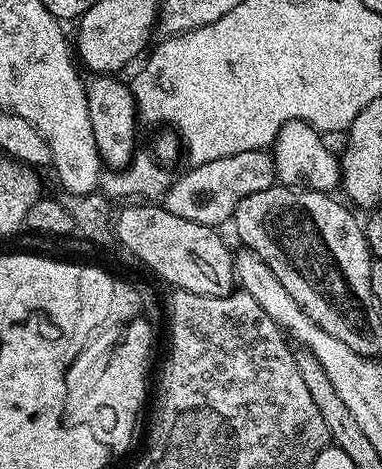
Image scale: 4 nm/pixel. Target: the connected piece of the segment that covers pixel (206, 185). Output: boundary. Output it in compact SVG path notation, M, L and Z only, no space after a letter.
M269 150L235 152L226 158L211 160L207 164L186 171L182 178L174 177L170 181L169 189L163 195L165 210L175 212L175 216L183 216L183 220L214 228L221 228L224 222L226 225L232 219L235 208L239 208L239 200L243 200L243 196L263 192L277 182L275 160Z

